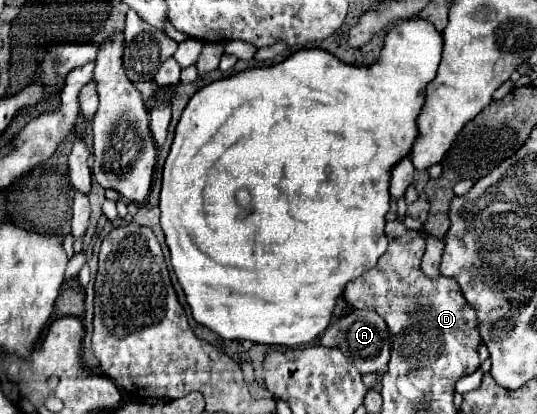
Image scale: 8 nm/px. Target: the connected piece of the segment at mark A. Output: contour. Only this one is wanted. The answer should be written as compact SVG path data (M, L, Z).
M352 310L352 312L348 312L344 318L340 318L334 324L330 324L330 328L320 338L320 344L328 346L328 348L340 348L348 356L348 360L352 360L352 364L362 374L378 372L390 360L390 334L388 334L388 326L382 320L382 316L378 316L372 310Z

